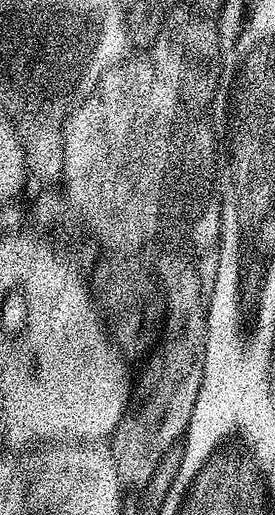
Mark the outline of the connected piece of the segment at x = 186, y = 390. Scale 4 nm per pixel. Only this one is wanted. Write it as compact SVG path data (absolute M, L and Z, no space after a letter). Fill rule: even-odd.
M164 251L156 259L154 278L160 284L166 308L164 331L166 334L159 340L158 346L151 352L148 364L144 367L140 379L135 380L132 398L128 411L110 436L110 450L114 457L114 467L118 469L120 482L128 489L139 489L150 481L158 461L166 457L171 447L183 440L190 421L190 413L194 413L194 401L198 401L198 393L202 385L204 372L204 339L208 336L208 312L206 310L206 292L200 284L196 272L196 263L176 251Z

